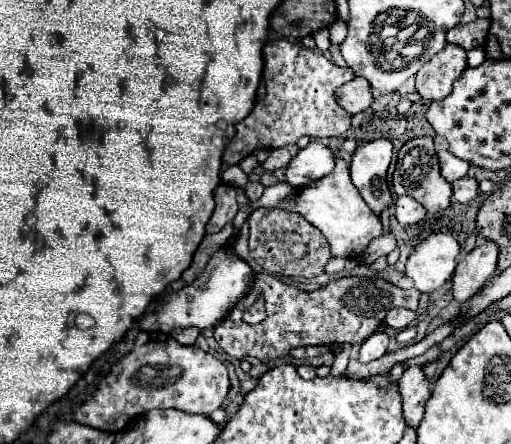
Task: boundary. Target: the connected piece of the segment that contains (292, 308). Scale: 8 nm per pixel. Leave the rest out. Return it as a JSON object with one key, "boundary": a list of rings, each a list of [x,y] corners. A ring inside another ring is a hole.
{"boundary":[[[255,273],[253,275],[253,283],[251,289],[245,297],[241,297],[231,311],[213,327],[213,339],[217,341],[217,345],[231,357],[235,359],[245,359],[245,357],[257,357],[259,361],[271,361],[283,355],[289,355],[289,349],[293,347],[301,347],[301,345],[313,345],[313,347],[323,347],[323,345],[343,345],[343,343],[363,343],[385,319],[385,315],[391,309],[397,307],[405,307],[411,311],[417,311],[419,305],[419,297],[421,293],[417,289],[399,289],[397,285],[381,279],[381,277],[341,277],[341,279],[333,279],[327,285],[323,285],[317,291],[299,291],[297,287],[291,287],[283,281],[279,281],[273,275],[265,275],[265,273]],[[263,293],[265,295],[265,305],[267,305],[267,319],[261,321],[259,325],[247,325],[241,321],[243,311],[257,299],[257,295]]]}

